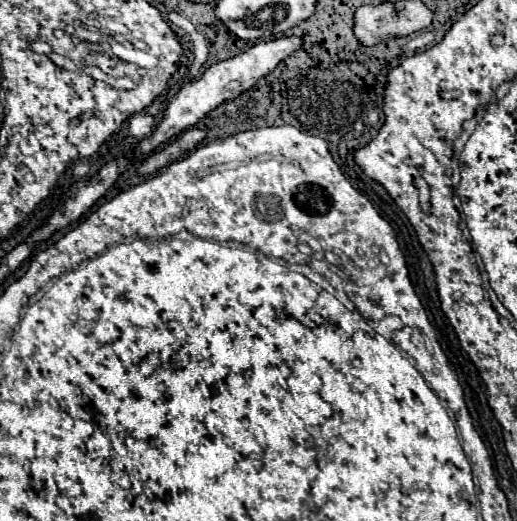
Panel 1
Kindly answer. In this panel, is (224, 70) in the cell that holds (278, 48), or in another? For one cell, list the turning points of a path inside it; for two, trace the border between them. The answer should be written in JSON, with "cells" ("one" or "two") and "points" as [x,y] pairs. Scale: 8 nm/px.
{"cells":"one","points":[[251,70]]}

